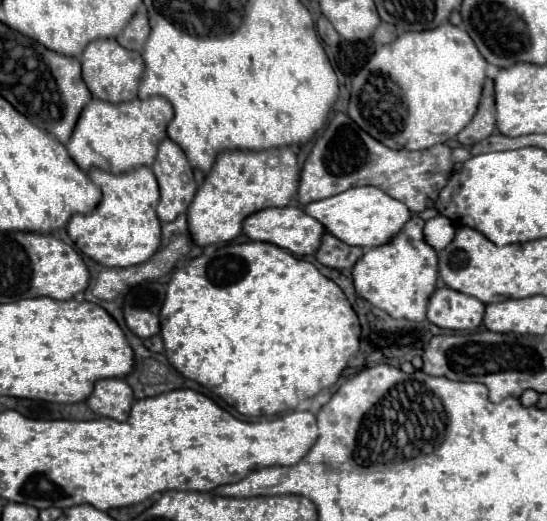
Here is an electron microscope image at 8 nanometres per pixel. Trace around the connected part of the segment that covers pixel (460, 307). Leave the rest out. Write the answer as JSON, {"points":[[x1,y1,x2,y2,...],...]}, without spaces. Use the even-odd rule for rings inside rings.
{"points":[[441,287,429,297,427,319,441,329,473,331,481,325,483,311,485,305,479,299,449,287]]}

